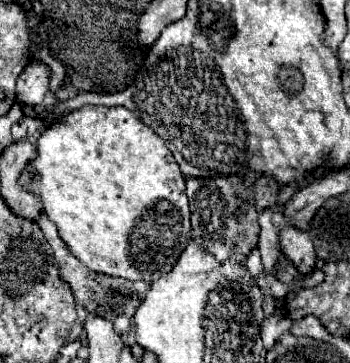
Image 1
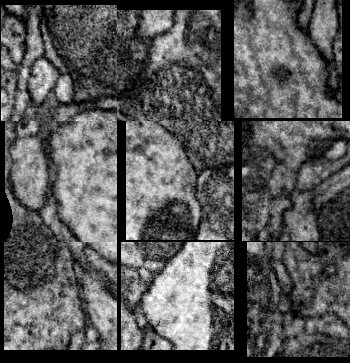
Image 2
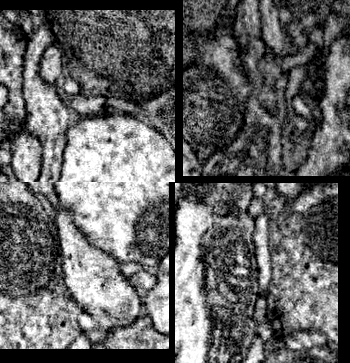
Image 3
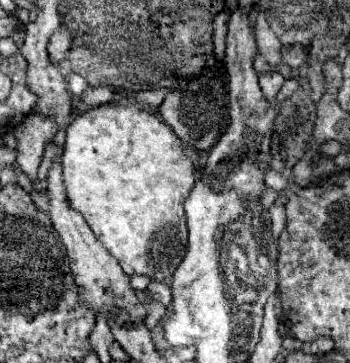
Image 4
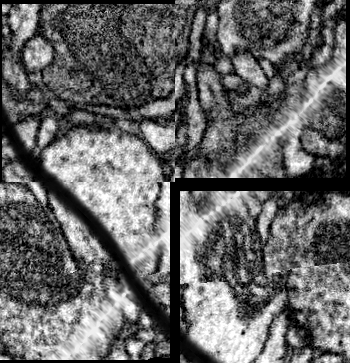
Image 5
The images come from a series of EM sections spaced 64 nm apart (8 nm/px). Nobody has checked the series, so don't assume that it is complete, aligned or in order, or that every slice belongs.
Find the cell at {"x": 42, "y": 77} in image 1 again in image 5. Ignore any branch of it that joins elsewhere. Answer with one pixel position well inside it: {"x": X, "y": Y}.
{"x": 38, "y": 53}

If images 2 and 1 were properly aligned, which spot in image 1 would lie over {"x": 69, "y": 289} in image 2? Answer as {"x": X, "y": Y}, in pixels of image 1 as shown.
{"x": 65, "y": 302}

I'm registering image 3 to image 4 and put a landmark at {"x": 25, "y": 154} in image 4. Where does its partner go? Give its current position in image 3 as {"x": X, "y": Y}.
{"x": 25, "y": 163}

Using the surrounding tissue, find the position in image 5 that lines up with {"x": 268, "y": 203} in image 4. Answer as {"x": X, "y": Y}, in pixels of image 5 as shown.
{"x": 251, "y": 221}

